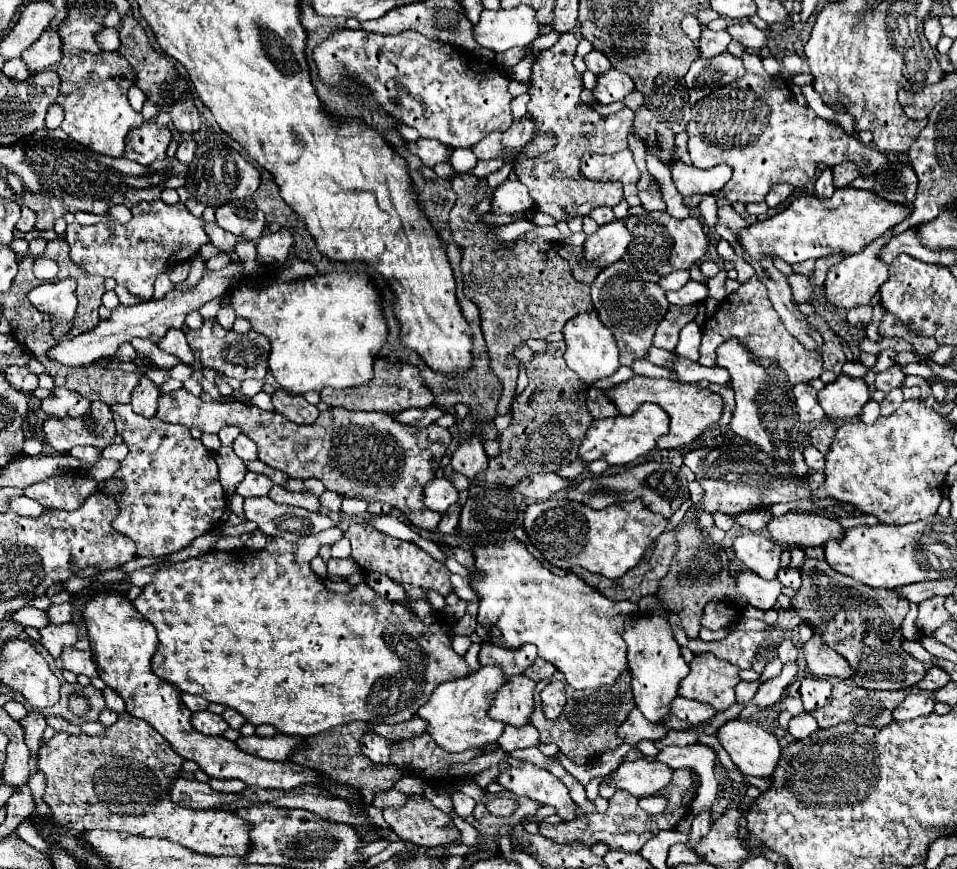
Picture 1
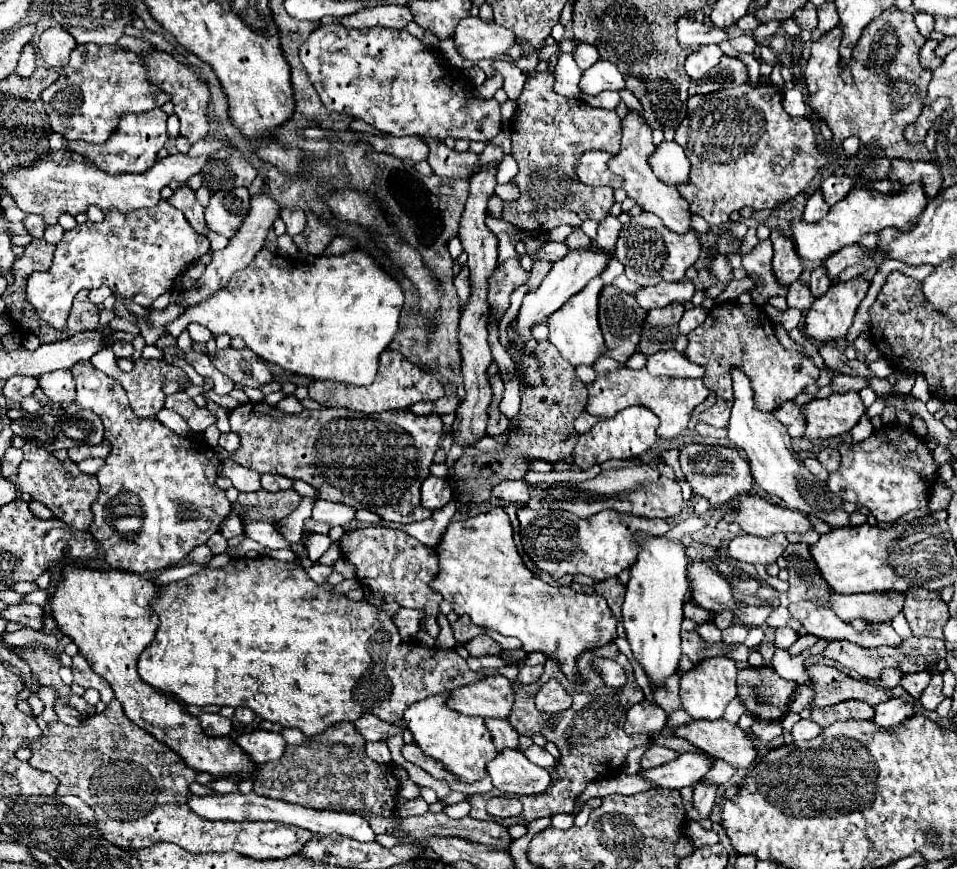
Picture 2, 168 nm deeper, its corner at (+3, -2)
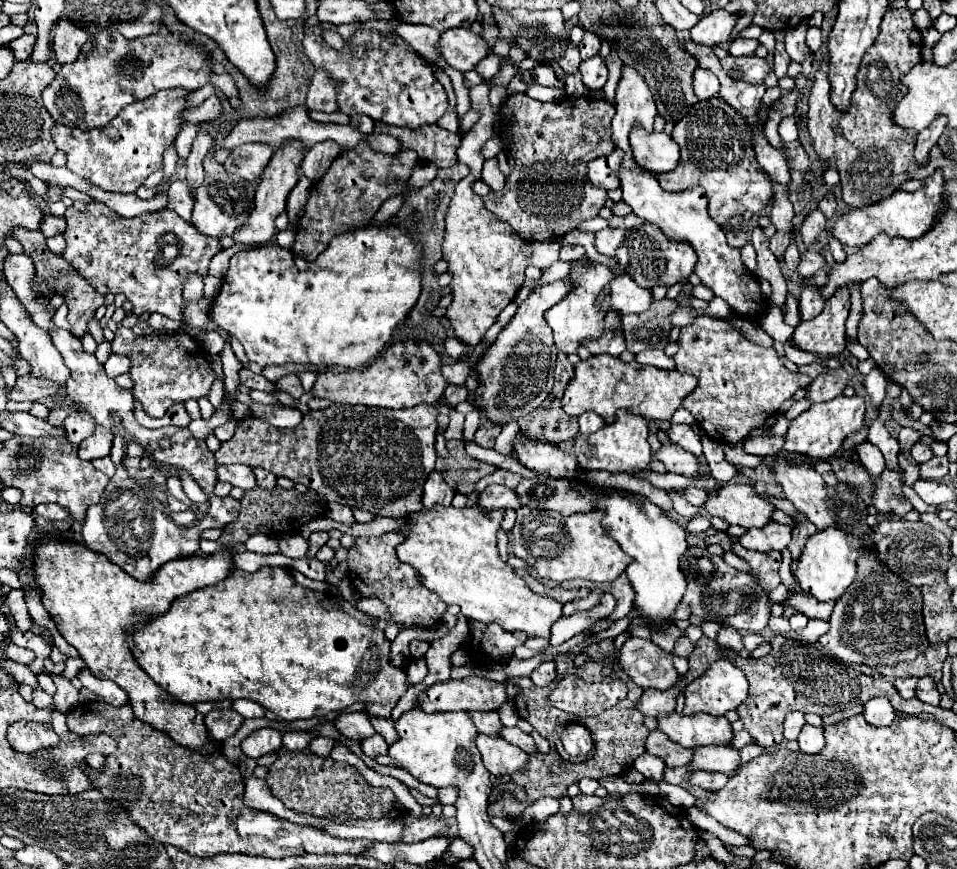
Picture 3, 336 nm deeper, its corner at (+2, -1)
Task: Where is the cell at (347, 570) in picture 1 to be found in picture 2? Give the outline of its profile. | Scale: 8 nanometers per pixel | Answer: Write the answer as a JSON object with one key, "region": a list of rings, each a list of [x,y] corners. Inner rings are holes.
{"region":[[[312,565],[306,569],[306,575],[318,585],[322,585],[330,573],[332,573],[332,567],[326,567],[326,565]]]}

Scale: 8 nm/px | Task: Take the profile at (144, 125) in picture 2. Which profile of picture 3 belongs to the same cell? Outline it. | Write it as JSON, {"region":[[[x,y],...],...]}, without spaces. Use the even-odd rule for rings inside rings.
{"region":[[[183,90],[157,92],[143,102],[123,108],[107,128],[97,128],[95,132],[79,132],[55,124],[51,128],[53,142],[67,154],[67,168],[71,172],[111,192],[135,192],[151,172],[163,166],[163,152],[175,140],[181,126],[179,116],[185,108],[185,96],[187,92]]]}

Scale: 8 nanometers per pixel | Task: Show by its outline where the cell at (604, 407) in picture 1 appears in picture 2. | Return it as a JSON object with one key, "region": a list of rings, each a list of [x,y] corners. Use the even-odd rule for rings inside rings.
{"region":[[[582,411],[582,413],[578,415],[578,419],[574,421],[574,429],[576,429],[578,433],[586,433],[586,431],[588,431],[590,427],[594,427],[598,421],[600,421],[598,417],[592,417],[592,415],[588,415],[586,411]]]}

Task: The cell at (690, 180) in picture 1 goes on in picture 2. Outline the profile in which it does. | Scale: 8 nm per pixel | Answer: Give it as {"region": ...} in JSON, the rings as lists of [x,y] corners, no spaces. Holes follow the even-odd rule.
{"region":[[[662,141],[660,145],[656,145],[648,163],[652,165],[652,171],[660,177],[660,181],[668,185],[686,183],[688,179],[690,161],[676,141]]]}

